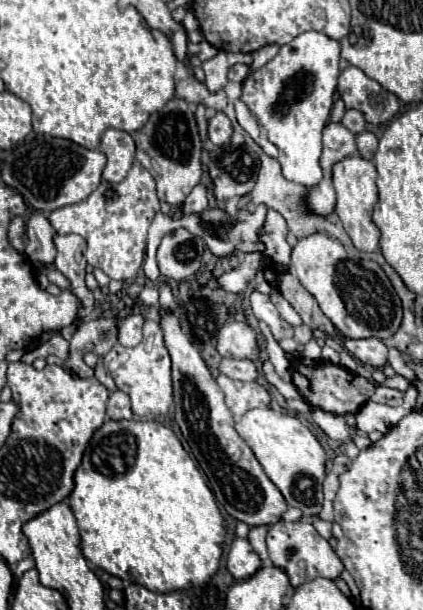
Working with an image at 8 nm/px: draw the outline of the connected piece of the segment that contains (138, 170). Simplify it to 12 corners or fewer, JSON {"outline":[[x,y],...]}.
{"outline":[[134,163],[122,183],[52,211],[82,235],[88,263],[136,277],[158,211],[154,177]]}

